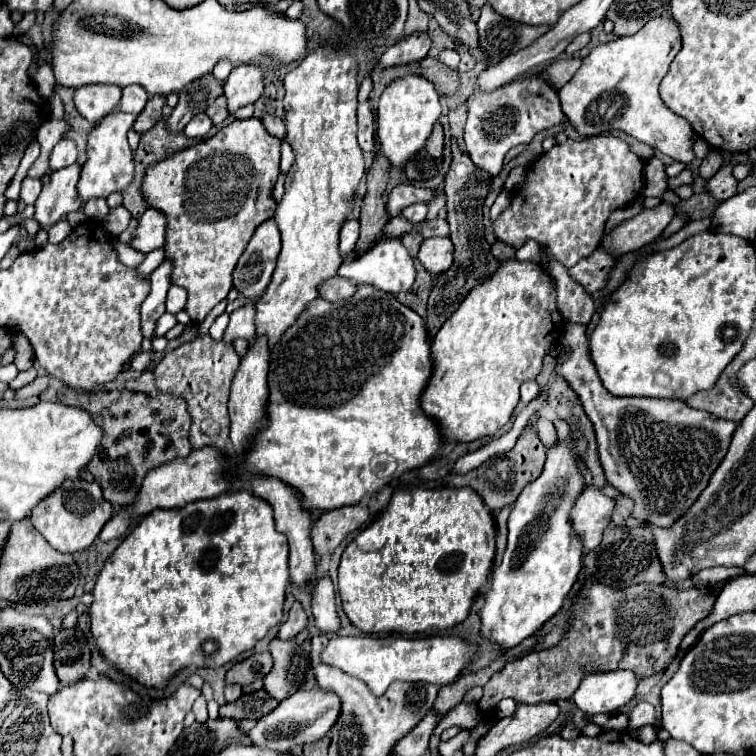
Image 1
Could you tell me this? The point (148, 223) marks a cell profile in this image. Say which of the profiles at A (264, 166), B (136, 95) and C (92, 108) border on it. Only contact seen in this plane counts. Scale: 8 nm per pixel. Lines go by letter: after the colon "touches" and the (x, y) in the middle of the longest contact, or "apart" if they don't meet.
A: touches (165, 220)
B: apart
C: apart

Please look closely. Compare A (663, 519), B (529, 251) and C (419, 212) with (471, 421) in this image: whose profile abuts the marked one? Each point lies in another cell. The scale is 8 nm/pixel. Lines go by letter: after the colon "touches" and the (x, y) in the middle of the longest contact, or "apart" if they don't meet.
A: touches (562, 331)
B: touches (528, 261)
C: apart

